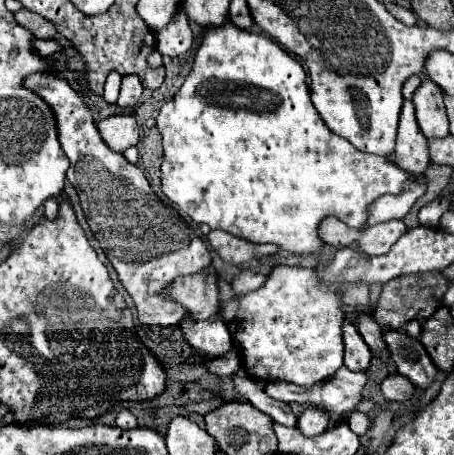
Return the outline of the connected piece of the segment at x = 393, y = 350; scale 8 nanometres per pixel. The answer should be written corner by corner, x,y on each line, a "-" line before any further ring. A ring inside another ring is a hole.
383,332
383,340
399,374
407,376
419,388
429,388
433,384
437,368
419,340
413,340
403,332

